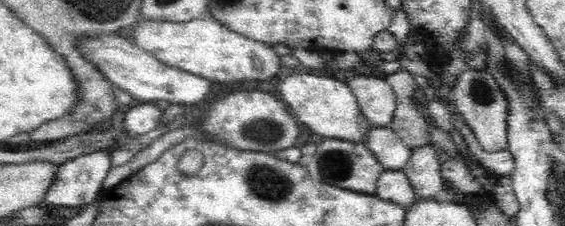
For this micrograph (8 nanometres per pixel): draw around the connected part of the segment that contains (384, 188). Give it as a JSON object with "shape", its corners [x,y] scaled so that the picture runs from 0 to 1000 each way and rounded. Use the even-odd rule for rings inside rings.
{"shape":[[[681,748],[671,783],[664,863],[678,885],[696,889],[722,925],[736,894],[731,819],[720,792],[720,765],[717,765],[715,748]]]}

